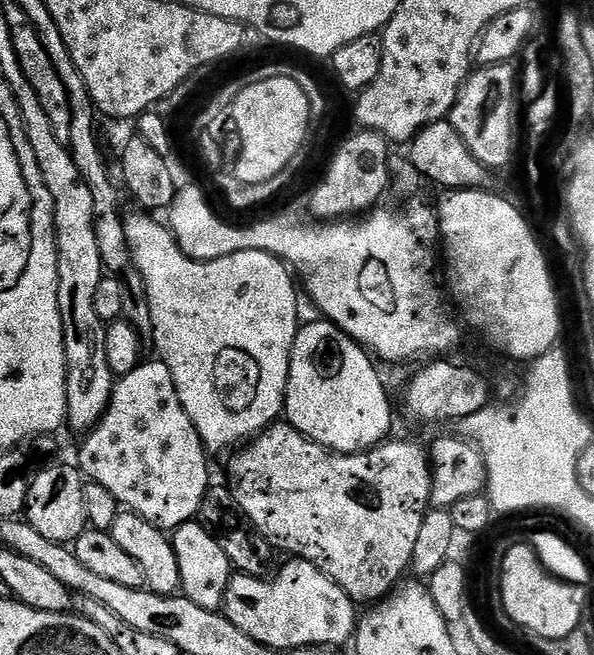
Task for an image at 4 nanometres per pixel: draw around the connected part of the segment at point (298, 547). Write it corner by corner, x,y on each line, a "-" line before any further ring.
277,422
260,433
251,442
243,445
236,454
237,456
228,464
228,476
232,479
232,484
230,483
232,497
238,502
241,512
244,513
245,520
249,524
253,524
267,538
268,545
277,553
289,552
287,554
289,557
310,562
318,570
322,570
322,574
326,574
334,583
342,586
342,590
346,590
349,598
360,606
375,605
405,579
404,571
407,573
411,569
414,546
418,542
418,534
422,531
422,522
428,517
432,502
432,461
429,449
425,445
423,448
422,445
411,444
408,440
395,440
395,438
392,438
385,443
376,445
368,452
355,454
329,452
321,444
315,444
313,440
308,440
291,424

